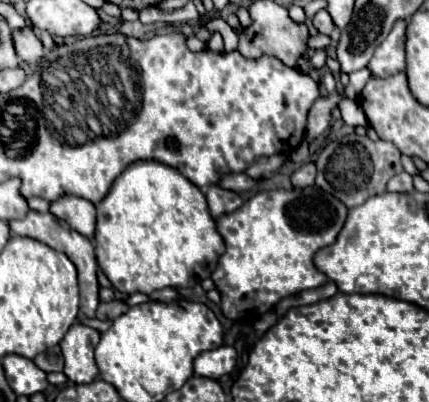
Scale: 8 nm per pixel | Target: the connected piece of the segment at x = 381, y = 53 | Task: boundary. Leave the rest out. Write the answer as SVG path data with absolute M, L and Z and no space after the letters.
M397 20L389 36L377 46L369 62L369 70L377 78L387 78L405 70L405 30L407 30L407 22Z

